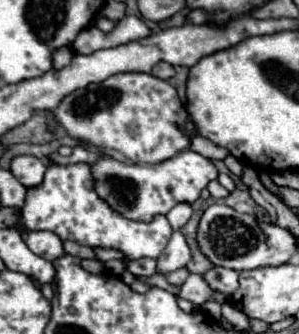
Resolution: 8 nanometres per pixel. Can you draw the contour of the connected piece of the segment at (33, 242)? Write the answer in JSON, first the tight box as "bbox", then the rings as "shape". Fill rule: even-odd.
{"bbox":[18,225,64,261],"shape":[[[18,225],[20,233],[22,233],[22,239],[24,243],[28,245],[28,249],[48,261],[54,261],[58,259],[60,255],[64,255],[64,249],[62,249],[62,241],[56,233],[52,231],[28,231],[26,227]]]}

